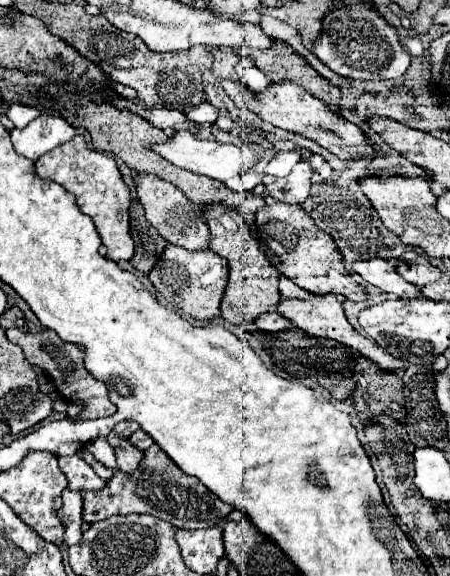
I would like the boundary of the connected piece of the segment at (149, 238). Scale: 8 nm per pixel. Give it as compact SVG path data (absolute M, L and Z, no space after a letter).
M137 197L131 199L129 225L131 225L131 235L135 241L135 255L131 257L131 265L137 271L149 273L153 269L153 265L157 263L161 251L167 247L167 241L149 225Z

